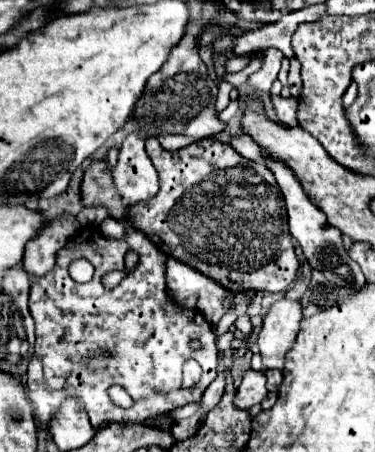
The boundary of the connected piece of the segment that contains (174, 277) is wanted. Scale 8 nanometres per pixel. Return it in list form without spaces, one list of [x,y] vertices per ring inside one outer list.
[[[176,258],[166,260],[166,290],[176,302],[184,302],[188,296],[196,296],[198,310],[206,314],[210,324],[218,324],[218,320],[236,306],[234,292],[226,290],[210,276],[190,268]]]

